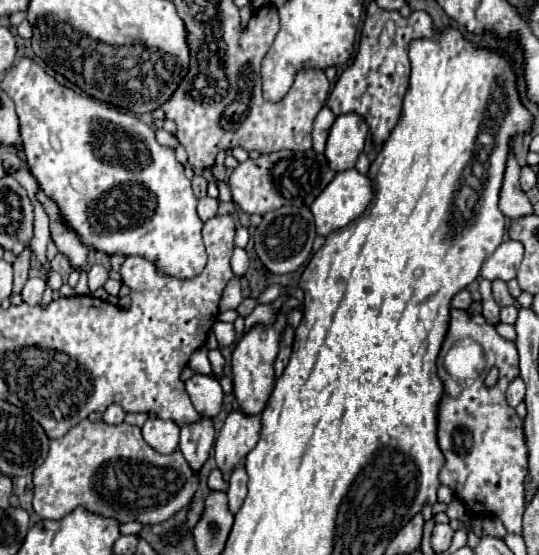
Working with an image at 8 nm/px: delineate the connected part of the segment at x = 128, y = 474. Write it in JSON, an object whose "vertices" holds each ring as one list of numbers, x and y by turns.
{"vertices":[[81,420,81,422,79,422,77,426,73,426,63,438,49,442,49,454,47,454,45,462,43,462,41,466,37,466,37,470,33,472,33,486,35,486,33,510,35,510,43,520,61,520,63,516,71,514,75,508,85,508,85,510,91,512,91,514,101,514,101,516,105,516,105,518,115,518,119,524,139,522,139,524,149,526,149,524,159,524,159,522,171,518,175,512,179,512,183,506,187,506,187,504,191,502,191,498,193,498,197,486,199,486,199,476,189,468,189,464,187,464,187,460,183,458,181,452,173,452,173,454,167,454,167,456,155,452,155,450,143,440,139,426,131,426,131,424,127,424,127,422,121,422,121,424,117,424,117,426,111,426,111,424,105,424,105,422,101,422,101,420,99,420,99,422]]}

